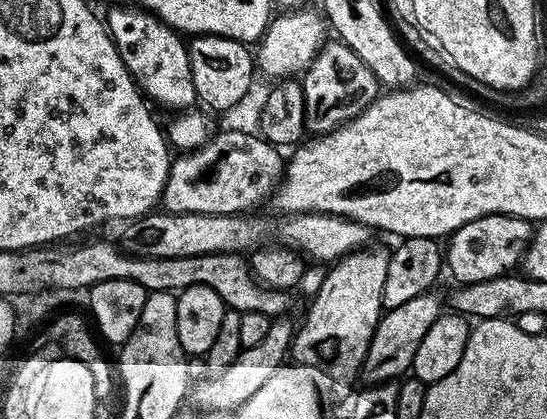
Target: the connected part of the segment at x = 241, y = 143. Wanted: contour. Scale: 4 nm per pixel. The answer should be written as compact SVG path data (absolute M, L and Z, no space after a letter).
M229 127L225 133L213 132L205 145L200 149L181 152L171 158L168 167L168 178L164 184L162 205L169 213L201 213L202 215L218 215L230 213L244 215L255 205L269 200L276 192L284 176L285 158L280 158L281 150L255 132L247 133L235 127Z

